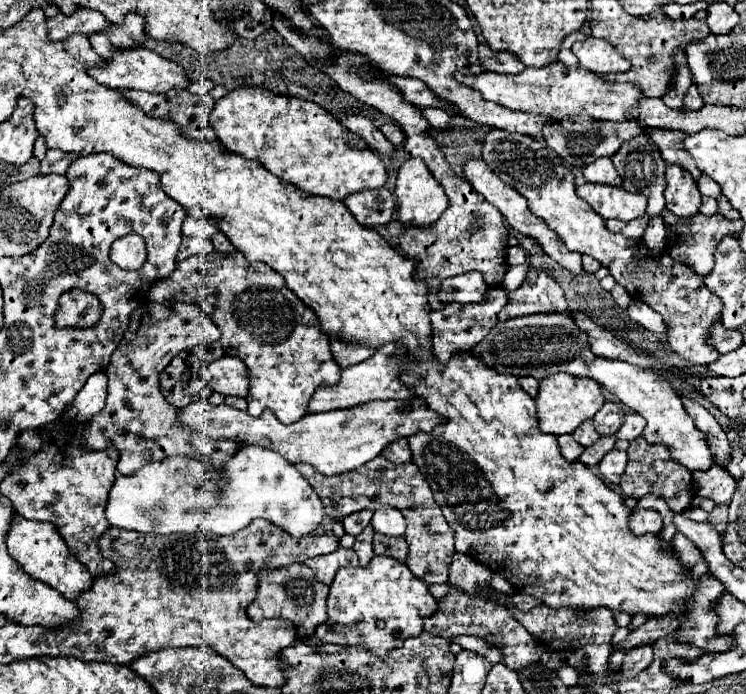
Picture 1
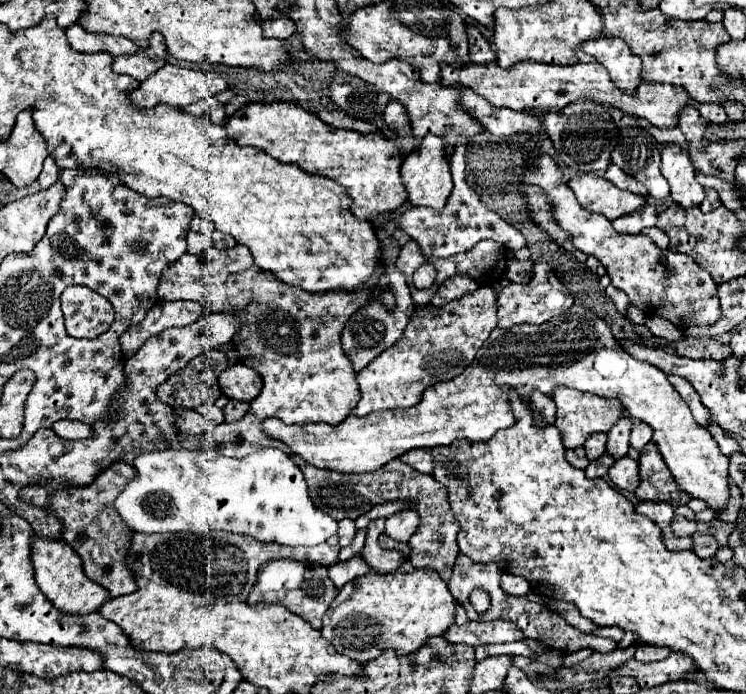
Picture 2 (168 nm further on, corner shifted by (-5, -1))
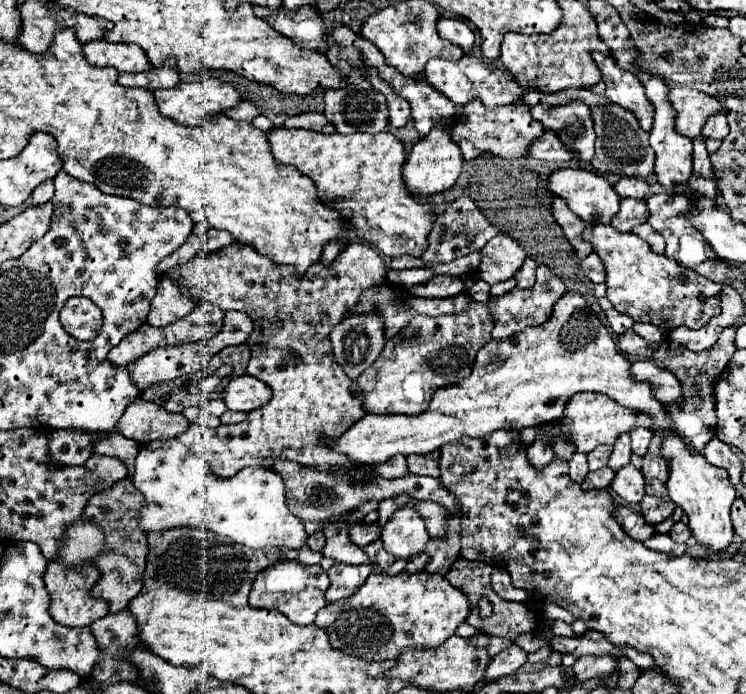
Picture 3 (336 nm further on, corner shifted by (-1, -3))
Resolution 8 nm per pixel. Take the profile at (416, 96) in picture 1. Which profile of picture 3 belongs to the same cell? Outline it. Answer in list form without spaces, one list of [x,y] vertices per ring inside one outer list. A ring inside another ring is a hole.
[[[545,129],[543,135],[531,141],[531,147],[527,151],[529,151],[527,157],[535,157],[543,161],[571,161],[573,159],[573,153],[569,153],[561,145],[561,141],[555,137],[555,133],[549,129]]]

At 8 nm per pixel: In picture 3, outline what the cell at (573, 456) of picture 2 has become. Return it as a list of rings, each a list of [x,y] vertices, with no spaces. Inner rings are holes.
[[[573,453],[573,457],[569,459],[569,477],[571,477],[573,481],[581,483],[587,473],[589,473],[589,467],[587,467],[585,453]]]

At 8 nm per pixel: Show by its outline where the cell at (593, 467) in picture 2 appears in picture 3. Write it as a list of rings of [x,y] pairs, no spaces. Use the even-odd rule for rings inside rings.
[[[601,467],[599,471],[591,471],[587,473],[585,481],[581,483],[583,489],[603,489],[603,487],[609,487],[611,481],[615,477],[615,471],[609,469],[609,467]]]

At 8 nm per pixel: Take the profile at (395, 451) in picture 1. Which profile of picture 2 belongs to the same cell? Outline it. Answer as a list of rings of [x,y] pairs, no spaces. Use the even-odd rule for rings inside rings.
[[[417,448],[401,455],[399,457],[403,463],[411,465],[413,469],[421,471],[421,473],[431,473],[433,471],[433,457],[431,457],[431,451],[427,448]]]

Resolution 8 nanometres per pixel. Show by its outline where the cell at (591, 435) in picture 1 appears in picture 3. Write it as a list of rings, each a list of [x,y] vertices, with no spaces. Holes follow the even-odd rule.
[[[599,445],[597,449],[593,449],[593,451],[587,455],[589,469],[591,469],[591,471],[597,471],[597,469],[605,467],[605,465],[607,465],[607,459],[609,459],[609,453],[611,453],[611,447],[609,447],[609,445]]]

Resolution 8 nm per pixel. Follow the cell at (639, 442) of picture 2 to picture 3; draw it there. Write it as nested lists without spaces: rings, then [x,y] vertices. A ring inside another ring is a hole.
[[[633,429],[631,431],[631,445],[633,445],[633,453],[637,455],[645,455],[647,451],[647,445],[649,445],[649,439],[653,437],[653,431],[649,429]]]

